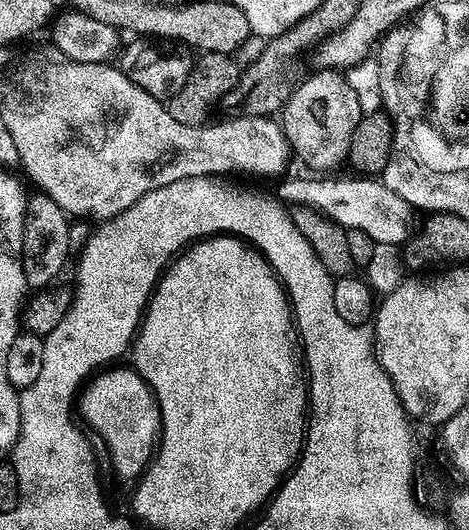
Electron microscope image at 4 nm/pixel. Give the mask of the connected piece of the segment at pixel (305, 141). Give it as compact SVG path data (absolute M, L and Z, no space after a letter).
M334 68L321 69L315 74L307 73L295 86L292 96L280 111L280 125L286 134L286 142L290 145L293 157L299 158L297 161L301 165L314 172L330 172L333 166L338 166L341 162L343 165L349 159L352 132L356 132L356 124L360 124L363 114L360 102L348 84L345 73Z

